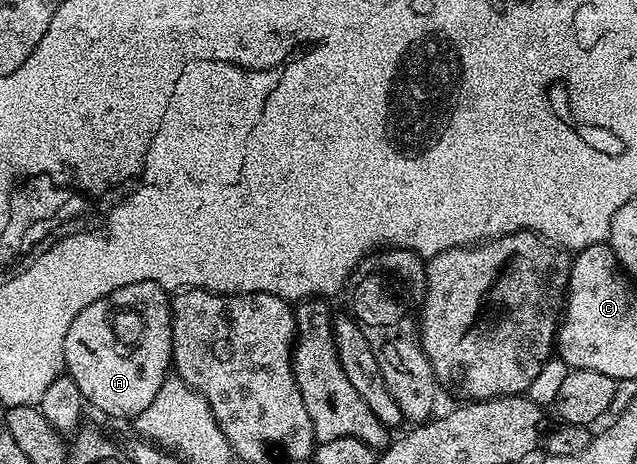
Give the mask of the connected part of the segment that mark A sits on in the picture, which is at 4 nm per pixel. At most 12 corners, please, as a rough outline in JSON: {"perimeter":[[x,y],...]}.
{"perimeter":[[154,282],[90,302],[64,367],[85,401],[131,421],[172,368]]}

